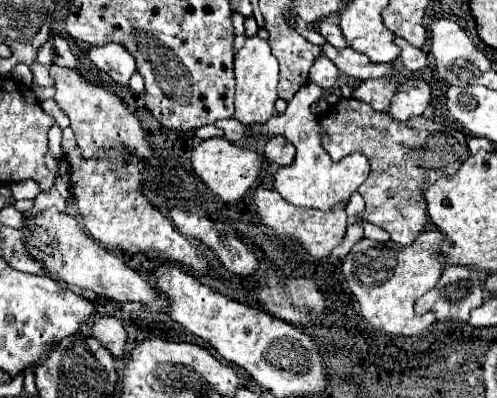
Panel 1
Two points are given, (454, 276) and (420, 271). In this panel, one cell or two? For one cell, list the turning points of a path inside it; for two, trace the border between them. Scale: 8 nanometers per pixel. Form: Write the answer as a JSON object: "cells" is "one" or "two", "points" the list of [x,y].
{"cells":"two","points":[[436,320],[436,317],[431,312],[416,316],[414,306],[417,299],[420,299],[427,291],[435,287],[444,266]]}

